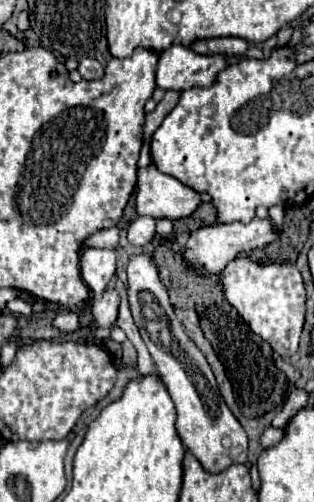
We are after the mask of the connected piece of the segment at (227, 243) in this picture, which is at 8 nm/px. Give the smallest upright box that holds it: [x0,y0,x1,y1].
[183,216,279,274]

